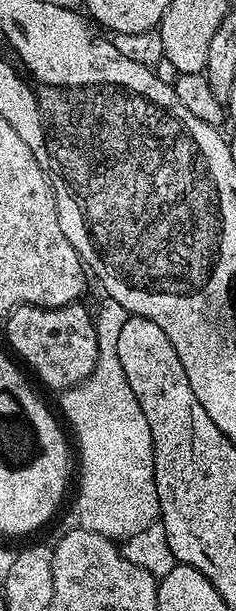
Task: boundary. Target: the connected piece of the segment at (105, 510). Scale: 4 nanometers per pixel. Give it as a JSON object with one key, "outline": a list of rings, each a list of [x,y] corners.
{"outline":[[[107,296],[100,298],[101,306],[95,309],[95,324],[97,326],[97,362],[91,371],[91,375],[87,375],[87,379],[83,379],[79,384],[73,385],[71,388],[64,390],[60,394],[61,397],[61,413],[60,416],[69,420],[68,428],[71,430],[72,440],[75,442],[75,453],[81,456],[81,486],[77,489],[77,521],[76,524],[87,531],[95,531],[95,535],[103,535],[108,537],[114,543],[122,543],[120,546],[121,554],[127,559],[131,559],[131,563],[135,563],[135,567],[143,567],[143,571],[147,571],[153,577],[158,579],[165,577],[167,571],[171,571],[178,565],[178,560],[171,551],[171,543],[167,543],[167,531],[165,526],[158,523],[161,516],[161,508],[159,507],[159,495],[155,487],[155,459],[153,458],[153,440],[151,439],[151,427],[147,427],[147,415],[143,415],[143,407],[139,407],[139,403],[135,399],[135,391],[131,391],[131,383],[127,383],[127,375],[123,375],[123,363],[119,363],[119,334],[123,331],[123,323],[127,323],[127,319],[131,316],[123,307],[123,303],[115,303],[115,299]]]}

